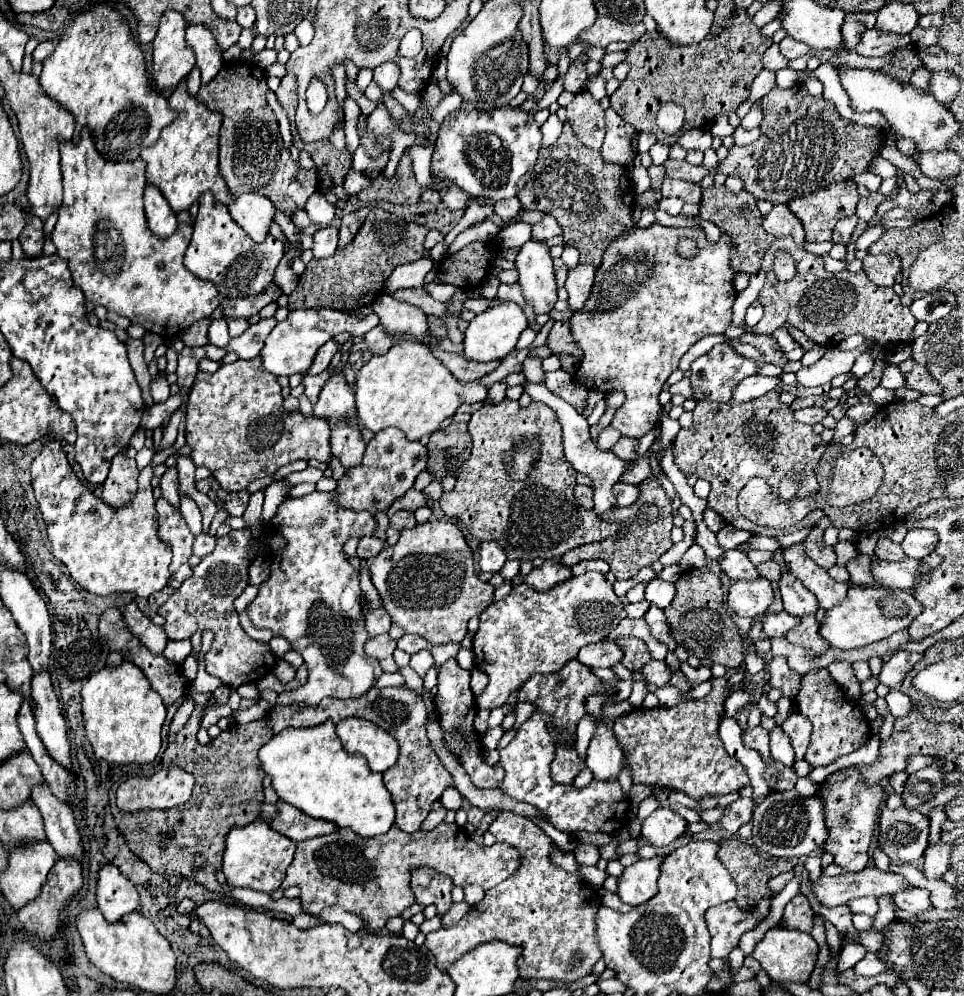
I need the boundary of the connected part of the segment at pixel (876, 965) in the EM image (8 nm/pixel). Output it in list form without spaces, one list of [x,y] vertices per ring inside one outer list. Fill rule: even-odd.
[[[868,952],[863,959],[861,959],[854,967],[857,974],[862,976],[875,976],[876,972],[886,971],[890,966],[884,964],[875,953]]]

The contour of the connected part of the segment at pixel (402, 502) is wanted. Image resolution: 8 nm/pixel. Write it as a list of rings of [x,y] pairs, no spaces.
[[[408,490],[408,494],[404,494],[402,498],[398,498],[394,502],[394,506],[388,508],[388,516],[392,516],[394,512],[398,510],[408,510],[408,512],[416,512],[418,508],[426,506],[426,498],[422,492],[416,492],[416,490]]]

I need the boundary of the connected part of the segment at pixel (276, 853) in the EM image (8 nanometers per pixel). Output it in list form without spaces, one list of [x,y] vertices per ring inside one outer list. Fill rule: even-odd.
[[[250,822],[246,826],[232,826],[226,834],[226,850],[222,860],[222,872],[230,886],[250,888],[260,892],[274,892],[280,888],[286,868],[294,858],[296,844],[290,838],[274,832],[268,822]]]

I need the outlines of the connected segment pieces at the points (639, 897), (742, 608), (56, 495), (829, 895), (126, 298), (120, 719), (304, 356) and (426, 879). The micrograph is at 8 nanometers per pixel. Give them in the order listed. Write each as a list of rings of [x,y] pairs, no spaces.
[[[662,858],[638,860],[632,866],[626,866],[622,876],[618,878],[618,896],[622,902],[630,906],[638,906],[652,898],[658,890],[656,880],[660,876],[660,862]]]
[[[766,578],[754,582],[732,582],[728,592],[728,608],[738,616],[756,618],[774,602],[774,592]]]
[[[48,442],[30,466],[34,494],[48,528],[54,556],[66,564],[70,576],[88,592],[106,596],[116,592],[134,592],[142,598],[158,592],[168,582],[168,564],[172,550],[158,538],[158,520],[152,496],[152,466],[146,466],[138,478],[134,502],[124,508],[110,508],[80,484],[72,472],[60,442]]]
[[[864,868],[860,874],[848,876],[820,876],[810,882],[810,890],[814,898],[828,908],[848,904],[852,898],[860,896],[884,896],[896,894],[900,890],[910,888],[908,880],[894,872],[880,872],[876,868]]]
[[[82,130],[78,146],[72,142],[60,144],[60,164],[64,200],[52,242],[56,254],[66,258],[74,286],[84,292],[88,302],[126,316],[132,324],[160,336],[178,336],[216,310],[220,304],[216,288],[196,278],[182,264],[192,226],[184,224],[184,228],[176,230],[176,234],[182,234],[182,240],[176,234],[160,240],[148,230],[142,206],[146,186],[144,160],[104,162],[96,154],[88,130]]]
[[[124,662],[118,668],[102,668],[82,688],[82,718],[86,738],[98,760],[110,764],[150,764],[162,746],[162,724],[166,708],[158,692],[150,688],[144,672]]]
[[[294,310],[288,314],[284,322],[278,322],[274,330],[268,334],[264,348],[260,352],[262,368],[274,376],[292,376],[292,374],[304,374],[318,352],[320,346],[324,346],[332,336],[340,332],[350,332],[352,336],[360,338],[374,326],[378,326],[378,316],[368,314],[364,320],[358,320],[354,312],[338,312],[338,310]]]
[[[424,866],[424,868],[412,872],[412,890],[414,890],[416,902],[418,902],[418,904],[424,904],[424,906],[434,904],[434,906],[438,908],[438,916],[444,916],[444,914],[450,910],[450,906],[452,906],[452,894],[450,894],[452,888],[454,888],[452,878],[448,878],[448,876],[440,874],[440,872],[436,872],[436,870],[428,868],[428,866]]]

